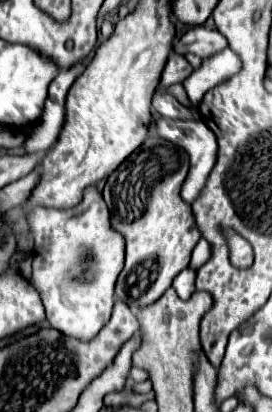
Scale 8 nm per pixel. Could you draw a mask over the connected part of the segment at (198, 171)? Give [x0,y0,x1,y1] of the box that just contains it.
[157,118,217,202]

